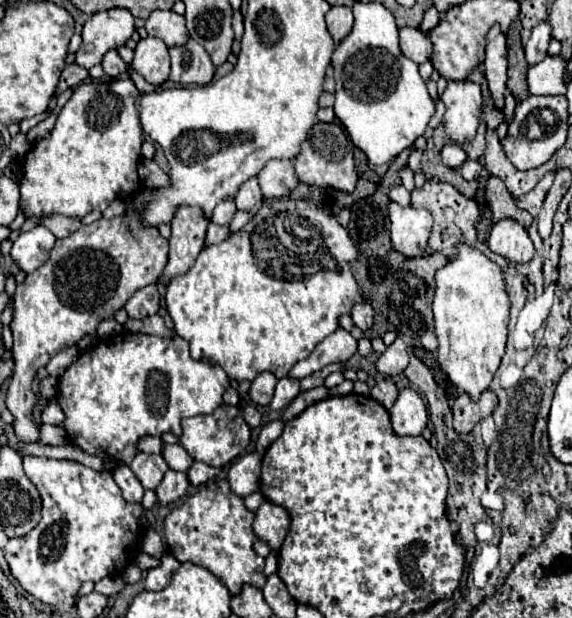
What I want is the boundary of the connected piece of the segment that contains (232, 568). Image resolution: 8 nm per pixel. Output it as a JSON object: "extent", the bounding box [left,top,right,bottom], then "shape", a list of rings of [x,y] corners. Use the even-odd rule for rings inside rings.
{"extent":[163,480,267,594],"shape":[[[211,480],[165,516],[163,534],[171,556],[179,562],[193,562],[211,570],[231,594],[239,594],[243,584],[263,588],[267,580],[263,574],[265,560],[253,554],[253,542],[257,538],[253,538],[251,524],[253,512],[245,510],[243,500],[229,490],[227,480]]]}

